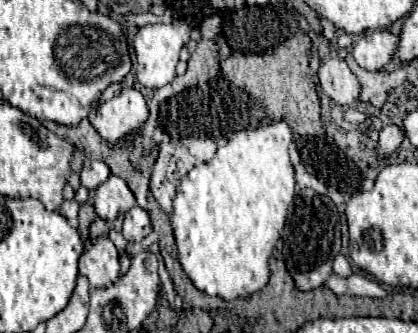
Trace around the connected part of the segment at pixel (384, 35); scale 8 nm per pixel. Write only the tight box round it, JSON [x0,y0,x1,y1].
[352,29,398,71]

